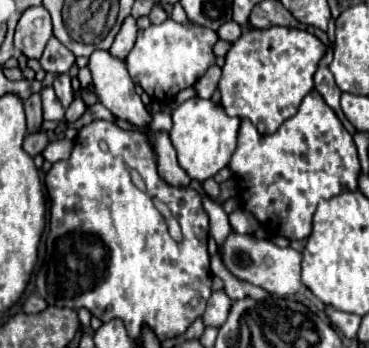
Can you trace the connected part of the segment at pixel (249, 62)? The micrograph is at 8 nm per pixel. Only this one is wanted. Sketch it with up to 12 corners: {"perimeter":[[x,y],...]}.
{"perimeter":[[246,28],[222,68],[228,116],[274,134],[314,88],[326,46]]}

